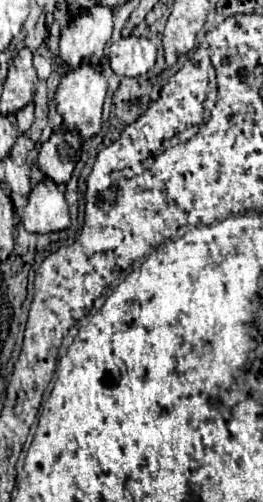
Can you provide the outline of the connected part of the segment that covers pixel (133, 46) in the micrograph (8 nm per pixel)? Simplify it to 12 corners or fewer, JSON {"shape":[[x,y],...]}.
{"shape":[[127,36],[109,46],[117,76],[141,76],[155,64],[147,38]]}

